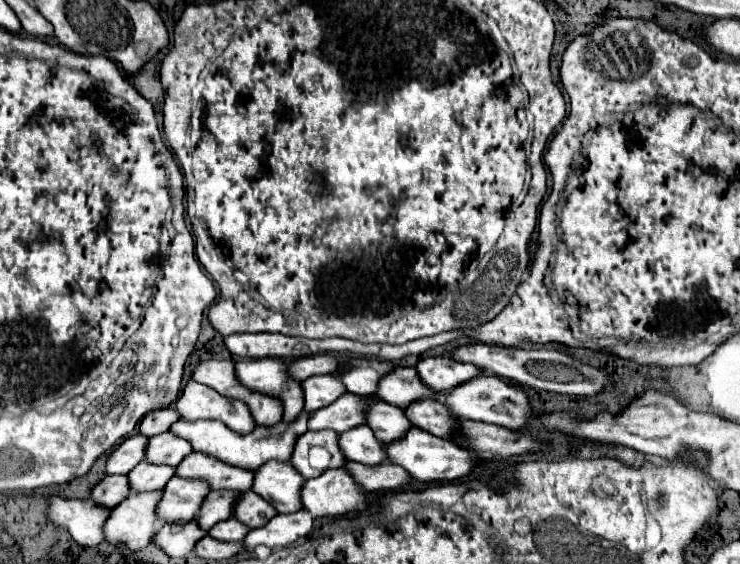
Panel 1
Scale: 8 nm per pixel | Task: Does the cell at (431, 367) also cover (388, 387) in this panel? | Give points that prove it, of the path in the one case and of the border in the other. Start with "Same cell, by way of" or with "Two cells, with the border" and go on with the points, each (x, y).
Two cells, with the border (415, 367), (415, 370), (418, 371), (419, 380), (422, 380), (422, 383), (426, 385), (427, 388), (430, 388), (433, 392), (436, 392), (438, 395)

